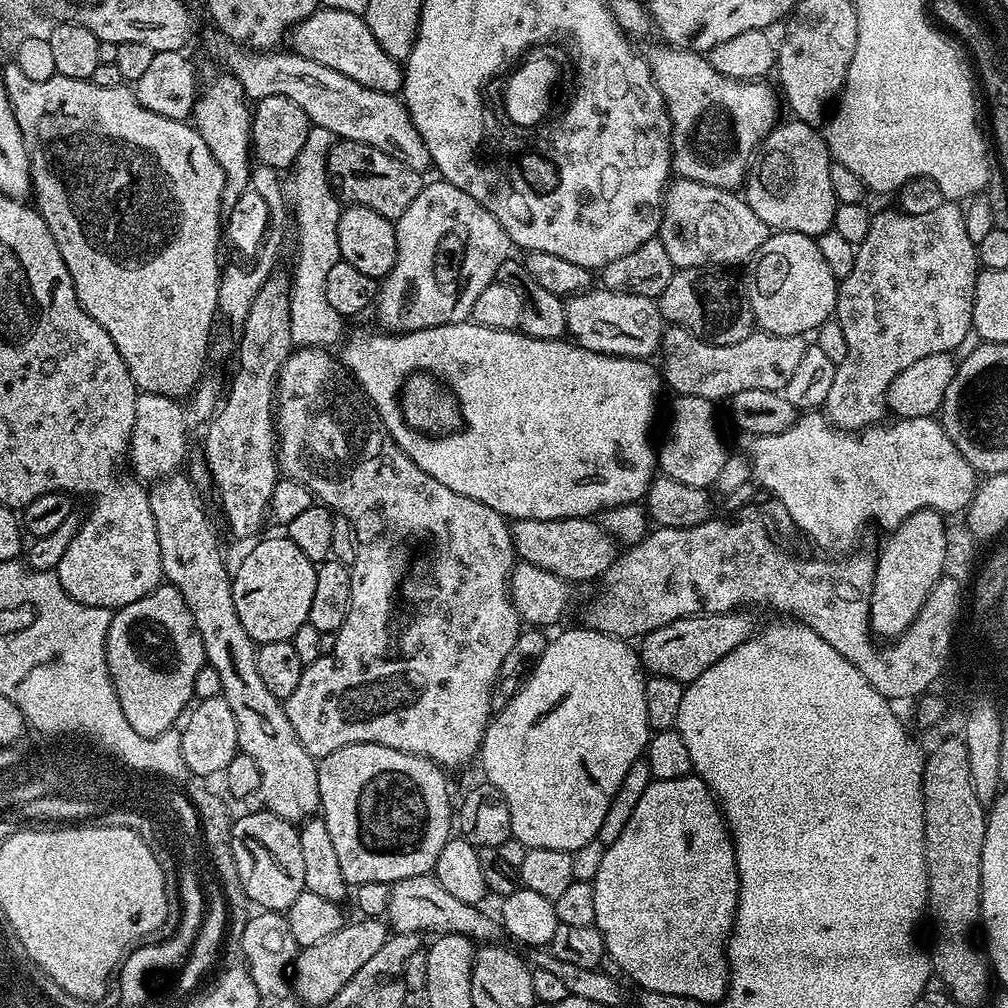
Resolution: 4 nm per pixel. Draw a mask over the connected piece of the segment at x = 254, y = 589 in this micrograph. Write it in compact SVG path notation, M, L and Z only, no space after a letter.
M287 535L268 536L265 540L257 539L252 549L240 560L240 565L234 568L232 576L232 597L234 610L238 610L238 618L242 626L246 626L246 634L255 640L257 645L266 642L282 642L291 640L298 626L308 623L310 601L314 598L314 582L316 581L317 565Z

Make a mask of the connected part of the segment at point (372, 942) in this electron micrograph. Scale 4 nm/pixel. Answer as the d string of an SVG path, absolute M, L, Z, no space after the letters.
M356 918L356 921L345 923L338 934L330 934L330 938L325 938L323 942L318 942L318 946L300 948L297 951L294 961L294 987L296 996L305 1004L320 1004L326 1006L370 962L370 954L374 954L383 944L386 943L390 935L390 928L383 919L380 918Z

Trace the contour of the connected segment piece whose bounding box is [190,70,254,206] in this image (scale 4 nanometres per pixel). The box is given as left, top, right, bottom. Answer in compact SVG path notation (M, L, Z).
M221 71L221 76L212 76L203 81L199 89L196 104L192 107L191 123L202 134L210 154L222 166L224 171L224 204L231 206L244 191L250 188L253 161L248 161L252 149L252 113L250 101L244 95L244 87L234 78L231 72Z

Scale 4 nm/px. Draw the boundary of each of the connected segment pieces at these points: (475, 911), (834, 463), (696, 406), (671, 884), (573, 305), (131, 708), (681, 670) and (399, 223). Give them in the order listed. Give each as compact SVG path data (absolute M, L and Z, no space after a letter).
M431 875L406 878L392 885L390 906L386 917L387 923L396 932L415 932L425 934L443 934L453 932L468 936L473 942L488 942L493 939L492 920L474 904L458 902Z
M808 410L803 414L797 415L797 418L791 426L786 430L782 430L782 434L766 434L765 436L757 436L751 441L752 452L750 451L750 463L752 465L752 475L755 483L761 489L764 488L770 495L776 496L778 503L784 507L784 512L821 548L824 554L848 554L857 547L856 539L860 536L860 531L867 526L868 520L873 520L880 528L891 530L897 528L902 522L906 522L906 518L910 514L914 514L923 508L932 508L935 512L941 514L949 514L948 512L963 513L967 509L968 504L972 501L972 495L976 493L978 483L978 473L974 466L970 466L970 462L966 462L966 458L962 458L962 454L958 450L958 446L954 446L954 442L950 442L950 438L946 434L944 425L939 419L923 416L922 418L906 418L905 420L896 418L889 422L881 422L871 425L867 428L859 430L849 430L846 428L838 428L836 425L828 421L827 416L820 410Z
M676 396L673 401L668 433L665 434L664 441L659 441L658 444L659 471L674 478L674 482L711 489L722 470L722 462L726 462L730 455L729 449L724 449L724 440L716 425L717 405L706 398L693 396Z
M689 774L673 780L653 780L650 786L646 786L646 794L642 794L638 806L634 806L634 814L630 814L626 830L622 830L622 834L618 834L618 838L614 838L614 842L605 847L598 874L590 883L594 890L594 926L602 934L605 953L614 958L621 973L624 971L636 986L646 990L658 990L658 994L686 994L686 998L698 998L705 1006L719 1005L723 1001L728 993L729 982L728 938L732 935L732 924L736 921L740 883L732 833L728 831L724 814L706 782L702 782L695 774Z
M596 286L567 297L564 309L568 323L567 335L586 350L639 360L648 360L659 353L666 321L660 314L659 303L653 297L611 292Z
M161 583L147 596L130 602L124 608L115 609L106 634L106 666L114 686L120 688L120 700L124 700L128 720L132 720L133 726L140 728L140 732L157 734L164 724L168 724L168 720L172 720L172 716L176 716L176 712L185 715L180 704L188 708L193 703L195 678L205 665L202 638L194 626L190 606L186 606L182 594L173 584Z
M748 610L719 612L713 616L687 616L670 622L658 630L648 633L638 644L640 663L645 673L662 678L674 678L682 685L687 685L698 674L706 674L714 662L730 654L742 642L746 642L757 631L758 623Z
M436 178L433 184L425 183L418 198L394 221L396 226L396 265L379 281L374 313L380 319L379 327L393 334L426 330L434 326L462 324L471 317L474 301L486 286L496 280L498 266L514 252L512 239L506 230L466 190L458 190L449 180Z

